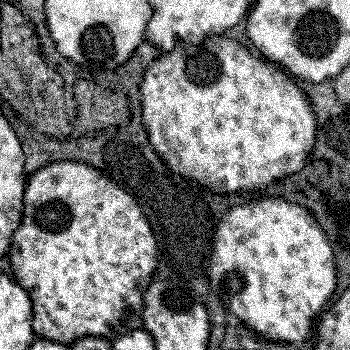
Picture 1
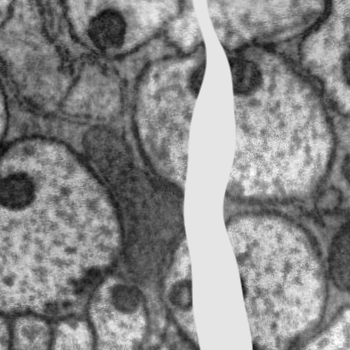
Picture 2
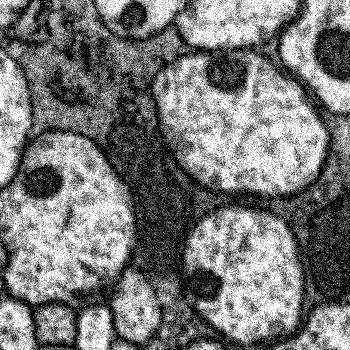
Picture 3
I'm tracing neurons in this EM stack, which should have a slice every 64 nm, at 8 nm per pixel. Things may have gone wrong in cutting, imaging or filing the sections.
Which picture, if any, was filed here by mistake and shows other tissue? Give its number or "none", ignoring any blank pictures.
none

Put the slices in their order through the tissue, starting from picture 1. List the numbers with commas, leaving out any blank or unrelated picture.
1, 2, 3

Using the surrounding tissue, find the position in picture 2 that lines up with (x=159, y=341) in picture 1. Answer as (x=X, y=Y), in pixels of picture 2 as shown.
(x=99, y=336)

